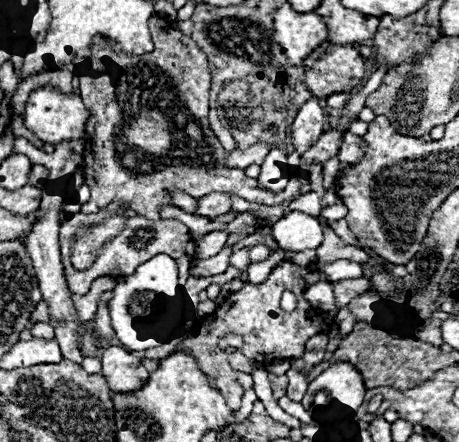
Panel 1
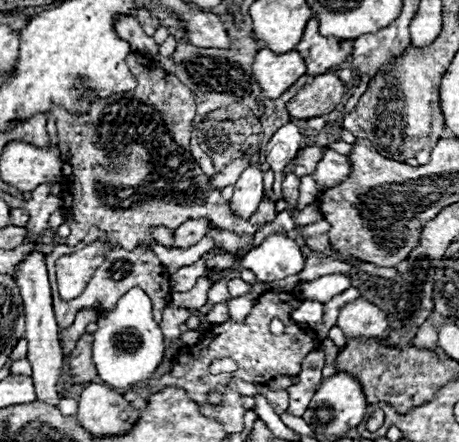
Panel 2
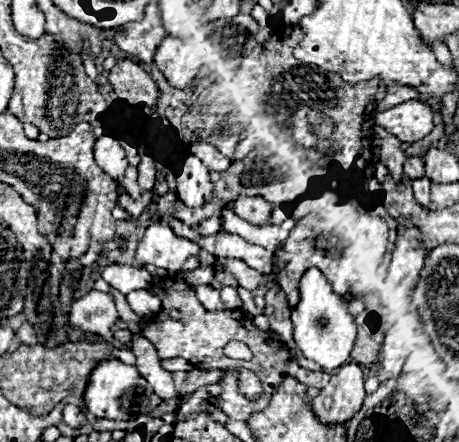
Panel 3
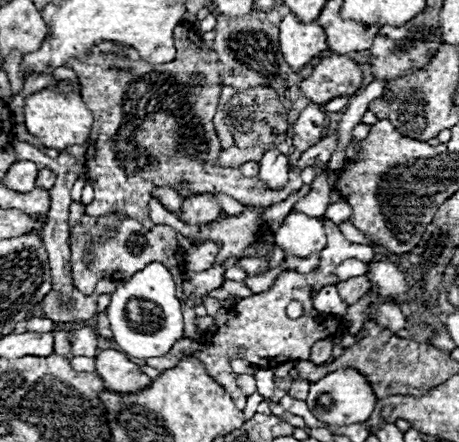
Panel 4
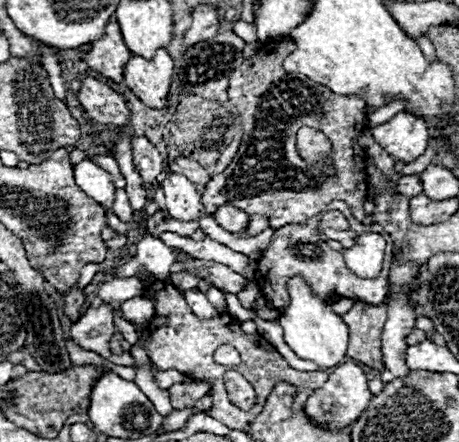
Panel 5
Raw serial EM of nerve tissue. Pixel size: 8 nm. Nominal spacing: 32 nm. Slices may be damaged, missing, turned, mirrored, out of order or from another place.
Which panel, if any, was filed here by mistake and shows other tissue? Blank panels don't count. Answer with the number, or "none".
none

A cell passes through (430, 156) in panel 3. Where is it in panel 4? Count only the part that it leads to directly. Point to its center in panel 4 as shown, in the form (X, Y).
(21, 178)

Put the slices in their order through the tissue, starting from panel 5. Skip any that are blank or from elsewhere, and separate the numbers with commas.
5, 3, 2, 1, 4

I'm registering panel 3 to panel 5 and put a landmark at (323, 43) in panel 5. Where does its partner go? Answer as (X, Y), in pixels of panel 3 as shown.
(336, 36)

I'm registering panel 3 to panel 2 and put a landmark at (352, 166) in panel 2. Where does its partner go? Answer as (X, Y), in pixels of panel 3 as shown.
(94, 149)

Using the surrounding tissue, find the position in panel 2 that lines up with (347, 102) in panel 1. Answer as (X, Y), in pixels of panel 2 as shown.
(326, 123)

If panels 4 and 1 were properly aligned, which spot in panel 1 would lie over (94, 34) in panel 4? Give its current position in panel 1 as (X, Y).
(90, 24)

